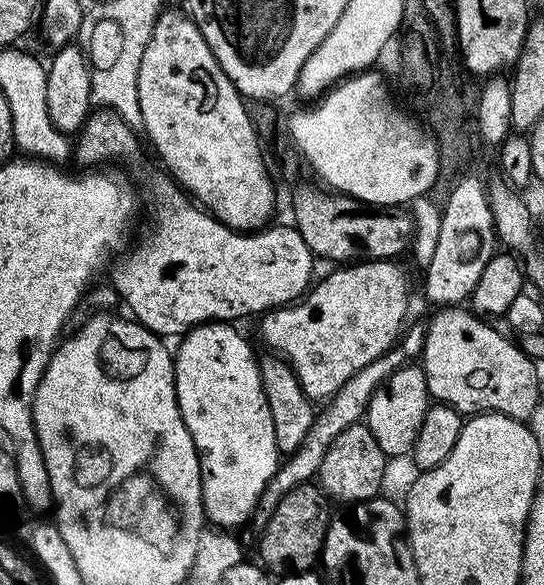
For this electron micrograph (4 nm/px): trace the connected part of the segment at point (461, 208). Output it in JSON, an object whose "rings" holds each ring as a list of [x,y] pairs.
{"rings":[[[465,176],[446,198],[441,211],[439,243],[430,264],[423,268],[425,296],[434,306],[460,305],[472,297],[483,266],[495,255],[495,233],[492,212],[488,204],[486,181],[477,176]]]}

